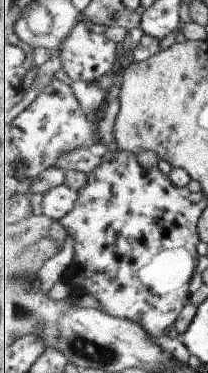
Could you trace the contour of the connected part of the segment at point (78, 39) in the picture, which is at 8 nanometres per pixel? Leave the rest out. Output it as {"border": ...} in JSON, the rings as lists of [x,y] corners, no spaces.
{"border":[[[80,18],[80,23],[64,39],[64,45],[61,49],[62,70],[72,82],[79,80],[93,82],[112,71],[114,63],[119,60],[118,45],[106,37],[106,29],[107,27],[104,25],[96,25],[96,23],[90,23],[86,19]]]}

